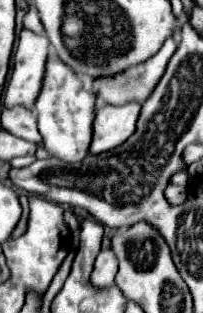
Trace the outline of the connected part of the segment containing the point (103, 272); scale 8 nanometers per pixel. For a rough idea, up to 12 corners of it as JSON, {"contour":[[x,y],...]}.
{"contour":[[99,252],[91,284],[109,288],[117,274],[115,254]]}

